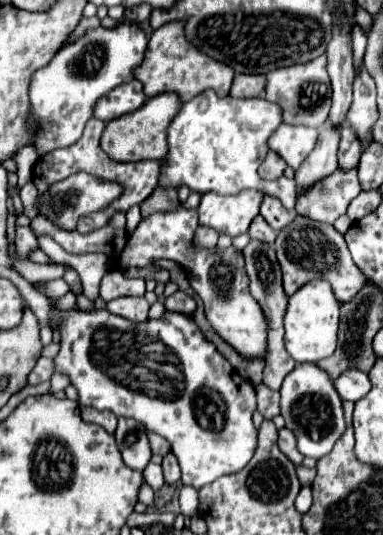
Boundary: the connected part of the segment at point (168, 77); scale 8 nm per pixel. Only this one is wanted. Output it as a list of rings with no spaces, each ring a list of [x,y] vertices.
[[[172,21],[160,29],[156,29],[148,41],[146,49],[146,63],[138,67],[136,79],[142,81],[144,91],[148,97],[156,97],[164,91],[178,93],[182,101],[194,99],[198,93],[206,89],[214,89],[218,97],[226,97],[232,87],[234,69],[226,67],[224,63],[218,63],[216,59],[210,59],[202,51],[198,51],[184,35],[186,21]]]

